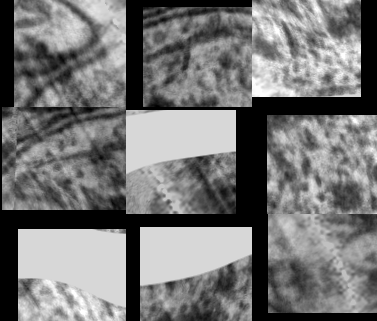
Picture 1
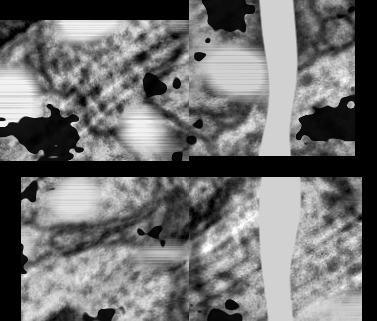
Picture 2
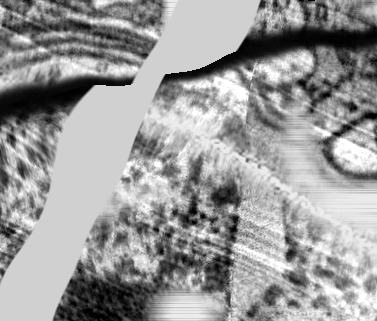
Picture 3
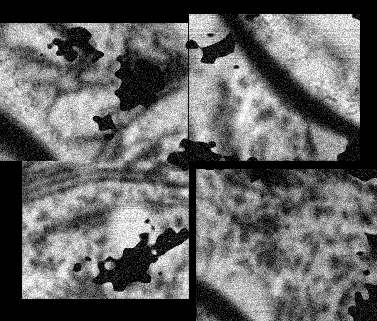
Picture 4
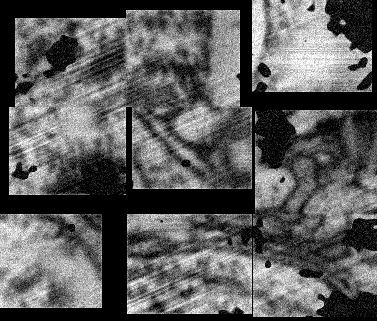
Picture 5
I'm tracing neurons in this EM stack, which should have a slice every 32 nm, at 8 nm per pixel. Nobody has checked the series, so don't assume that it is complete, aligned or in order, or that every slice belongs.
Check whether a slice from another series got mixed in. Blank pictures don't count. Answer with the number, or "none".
2

